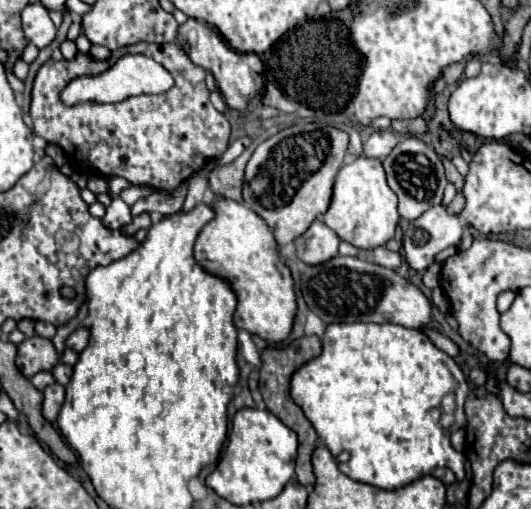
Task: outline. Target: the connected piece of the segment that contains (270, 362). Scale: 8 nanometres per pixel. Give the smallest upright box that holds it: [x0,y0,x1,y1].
[260,336,322,486]

